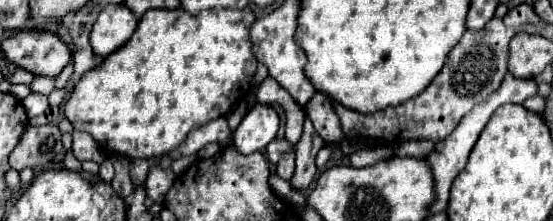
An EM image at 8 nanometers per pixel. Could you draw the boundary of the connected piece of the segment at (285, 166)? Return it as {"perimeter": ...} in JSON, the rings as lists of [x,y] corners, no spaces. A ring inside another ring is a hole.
{"perimeter":[[[284,155],[280,159],[280,163],[276,165],[276,173],[278,177],[282,177],[284,181],[290,181],[294,175],[294,157],[292,155]]]}

